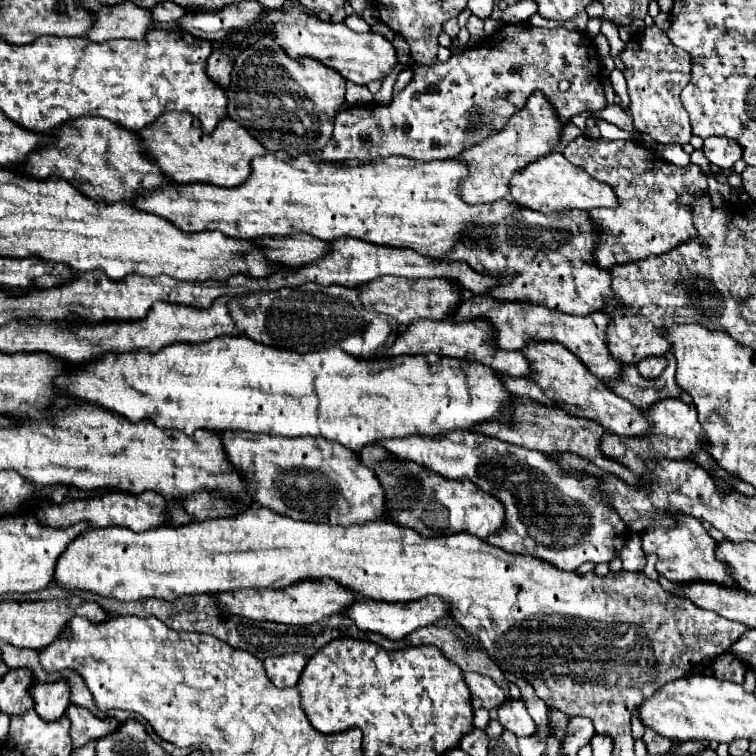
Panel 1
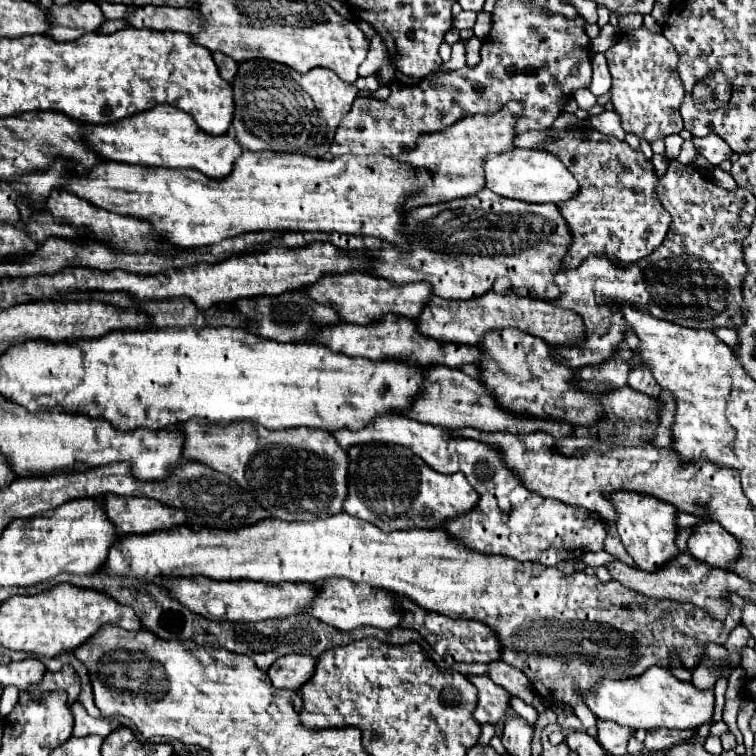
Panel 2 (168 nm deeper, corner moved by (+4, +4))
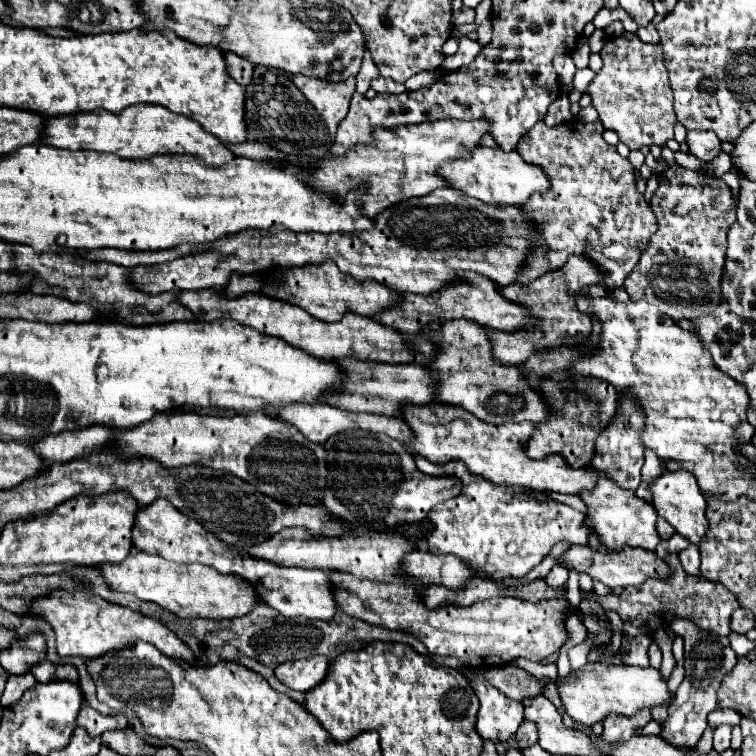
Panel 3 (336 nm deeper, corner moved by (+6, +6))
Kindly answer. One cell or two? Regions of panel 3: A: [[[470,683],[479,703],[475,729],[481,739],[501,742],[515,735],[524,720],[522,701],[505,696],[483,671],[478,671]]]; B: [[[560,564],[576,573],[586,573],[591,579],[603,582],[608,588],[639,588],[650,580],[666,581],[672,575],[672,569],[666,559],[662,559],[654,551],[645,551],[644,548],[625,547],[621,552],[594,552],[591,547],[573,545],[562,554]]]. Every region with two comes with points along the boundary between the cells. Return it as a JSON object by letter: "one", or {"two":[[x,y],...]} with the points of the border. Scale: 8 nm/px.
{"A":"one","B":"one"}

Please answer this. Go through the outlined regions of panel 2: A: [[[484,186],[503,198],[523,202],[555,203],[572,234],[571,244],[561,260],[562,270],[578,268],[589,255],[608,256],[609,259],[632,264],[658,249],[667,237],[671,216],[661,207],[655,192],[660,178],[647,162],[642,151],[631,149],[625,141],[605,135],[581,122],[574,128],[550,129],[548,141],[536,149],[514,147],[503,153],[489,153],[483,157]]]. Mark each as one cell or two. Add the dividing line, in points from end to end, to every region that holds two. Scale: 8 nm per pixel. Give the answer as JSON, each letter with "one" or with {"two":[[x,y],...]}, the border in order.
{"A":{"two":[[536,148],[552,153],[578,184],[575,195],[556,204]]}}

